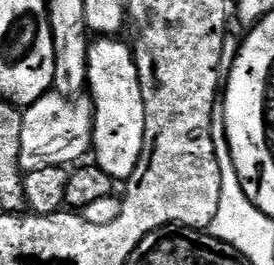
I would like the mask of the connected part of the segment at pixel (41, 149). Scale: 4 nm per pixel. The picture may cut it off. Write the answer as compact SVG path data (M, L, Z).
M56 92L42 94L23 110L21 124L21 165L24 171L42 166L66 166L88 157L92 149L91 133L95 127L95 108L87 96L67 97Z

